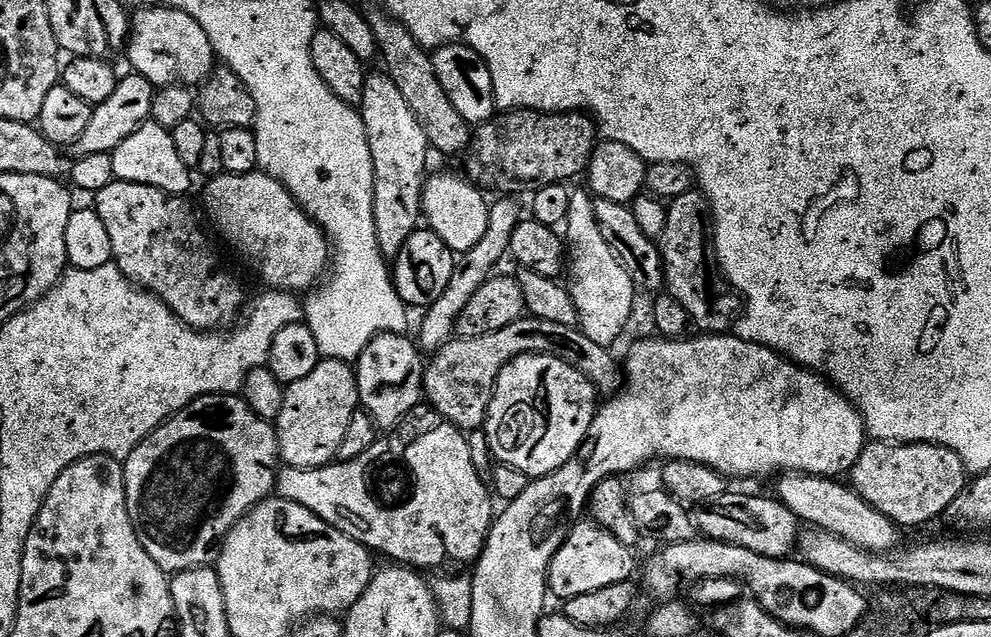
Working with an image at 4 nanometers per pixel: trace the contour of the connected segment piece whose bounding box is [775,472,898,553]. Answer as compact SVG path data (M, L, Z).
M789 472L781 475L776 484L775 495L796 515L797 521L805 525L816 525L822 530L844 539L846 543L858 546L867 552L885 553L897 547L897 525L892 523L874 506L870 506L847 483L827 476L806 476L802 472Z

